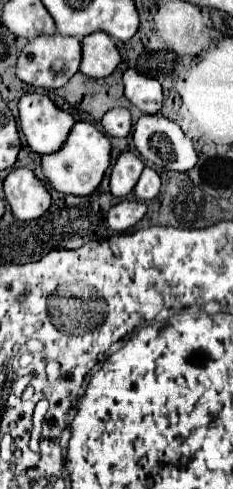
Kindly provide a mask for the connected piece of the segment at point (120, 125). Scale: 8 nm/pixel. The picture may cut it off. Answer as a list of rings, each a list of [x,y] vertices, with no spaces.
[[[115,107],[103,115],[101,125],[111,137],[127,137],[131,131],[131,115],[123,107]]]

